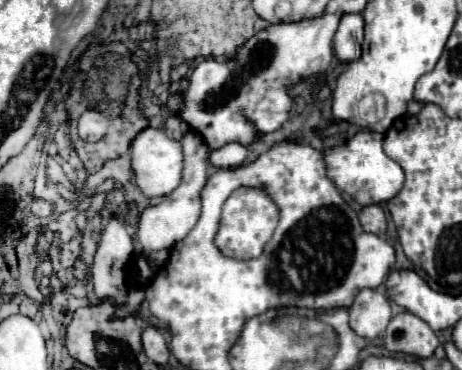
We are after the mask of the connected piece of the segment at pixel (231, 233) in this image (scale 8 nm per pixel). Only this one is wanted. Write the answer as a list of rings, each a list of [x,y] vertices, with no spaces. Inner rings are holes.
[[[240,187],[224,203],[220,231],[216,235],[216,245],[228,257],[236,257],[236,259],[258,257],[262,253],[264,245],[270,241],[270,237],[278,225],[278,219],[280,219],[278,205],[272,201],[272,197],[266,193],[266,189]]]

